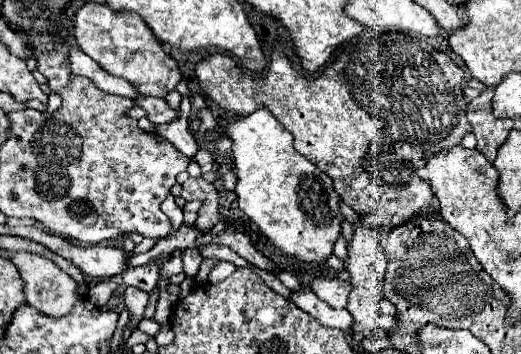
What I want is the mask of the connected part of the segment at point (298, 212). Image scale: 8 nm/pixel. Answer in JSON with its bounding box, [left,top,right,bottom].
[227,108,345,266]

